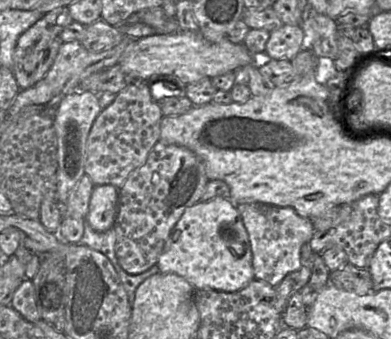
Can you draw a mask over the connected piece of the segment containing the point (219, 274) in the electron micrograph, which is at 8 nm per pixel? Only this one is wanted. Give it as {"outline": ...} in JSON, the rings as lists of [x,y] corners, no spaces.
{"outline":[[[216,197],[188,207],[172,229],[156,266],[160,273],[174,273],[197,289],[236,292],[254,277],[249,236],[235,202]]]}

